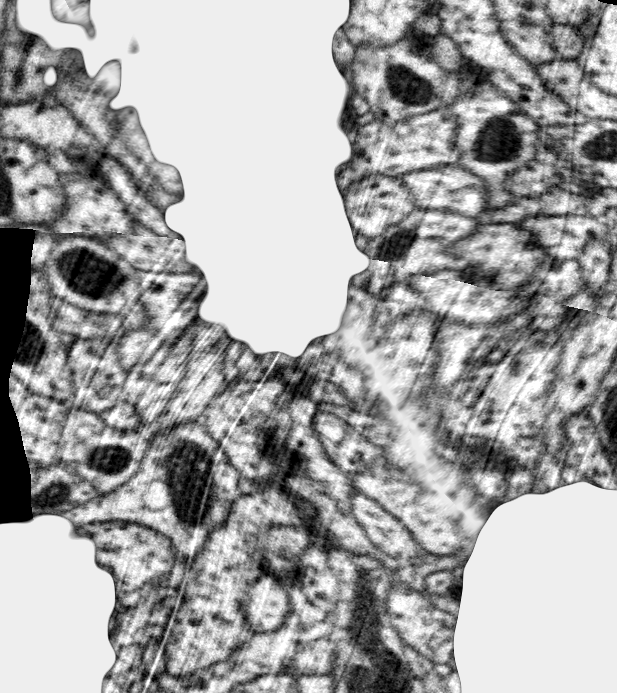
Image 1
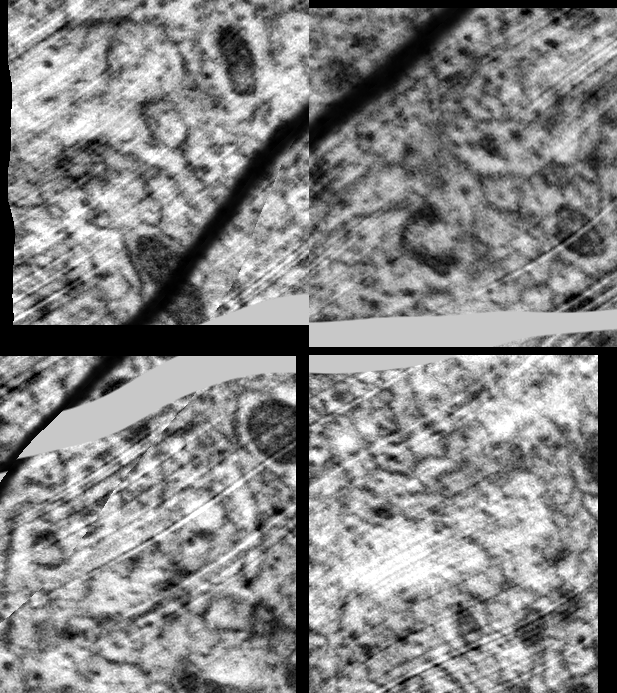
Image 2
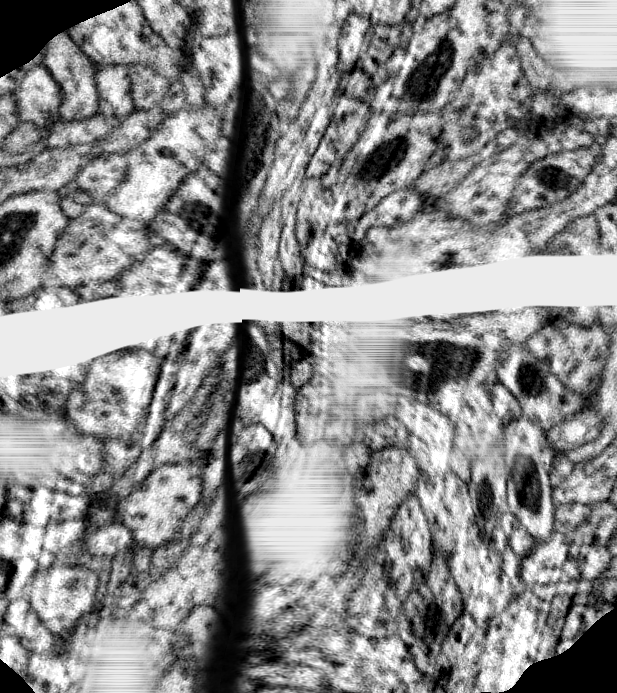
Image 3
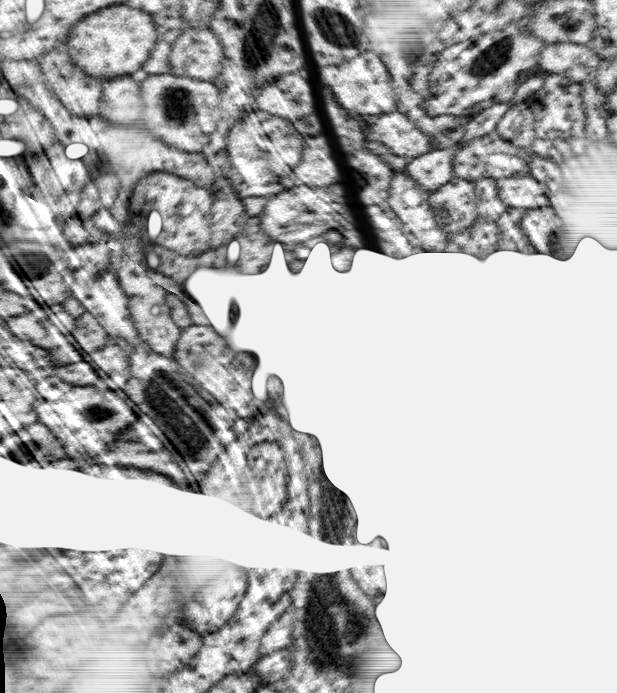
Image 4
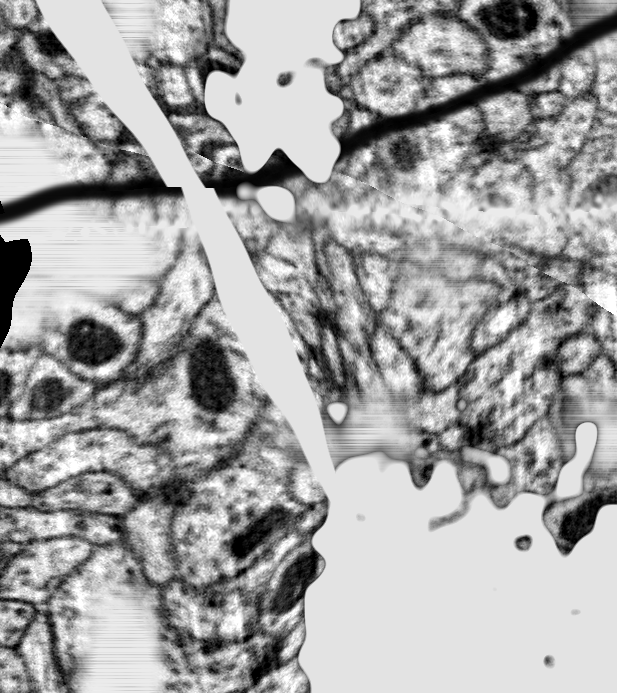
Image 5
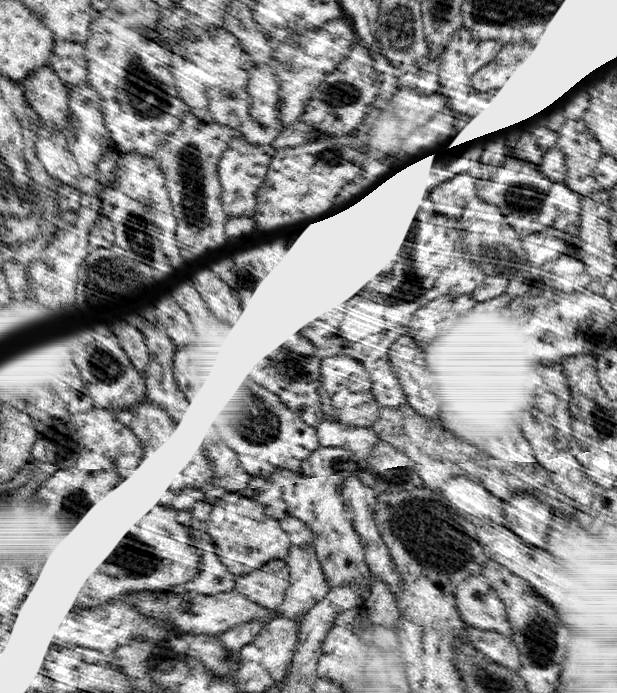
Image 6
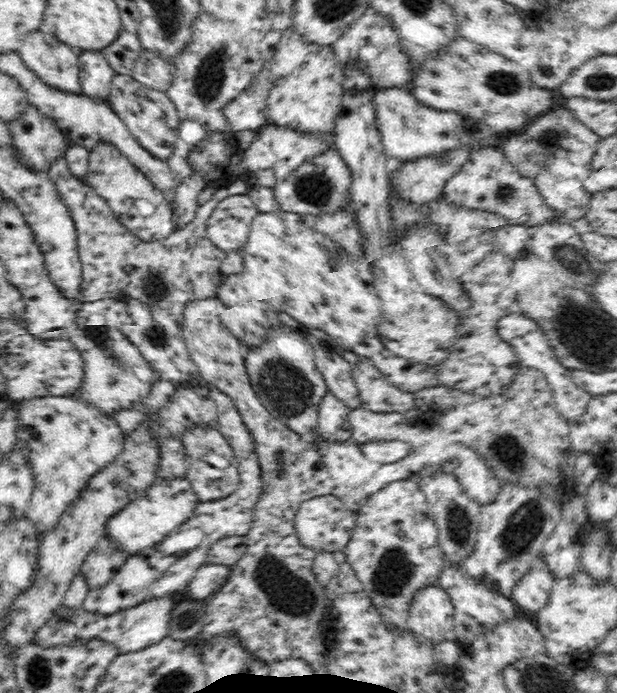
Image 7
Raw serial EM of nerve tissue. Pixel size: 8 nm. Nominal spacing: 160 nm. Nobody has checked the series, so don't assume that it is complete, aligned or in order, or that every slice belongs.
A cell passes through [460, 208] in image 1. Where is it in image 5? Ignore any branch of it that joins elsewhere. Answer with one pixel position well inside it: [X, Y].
[443, 46]

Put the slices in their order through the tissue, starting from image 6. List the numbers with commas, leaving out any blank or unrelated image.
6, 3, 2, 7, 4, 1, 5

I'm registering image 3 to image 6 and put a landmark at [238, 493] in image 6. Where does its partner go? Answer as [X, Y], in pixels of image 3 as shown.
[150, 364]

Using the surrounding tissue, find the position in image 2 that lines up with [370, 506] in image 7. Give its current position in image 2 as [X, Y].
[372, 576]

